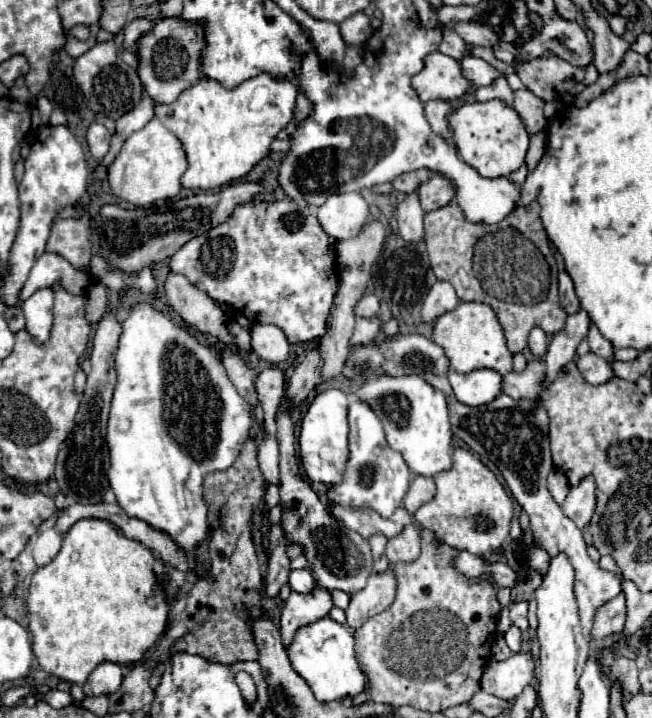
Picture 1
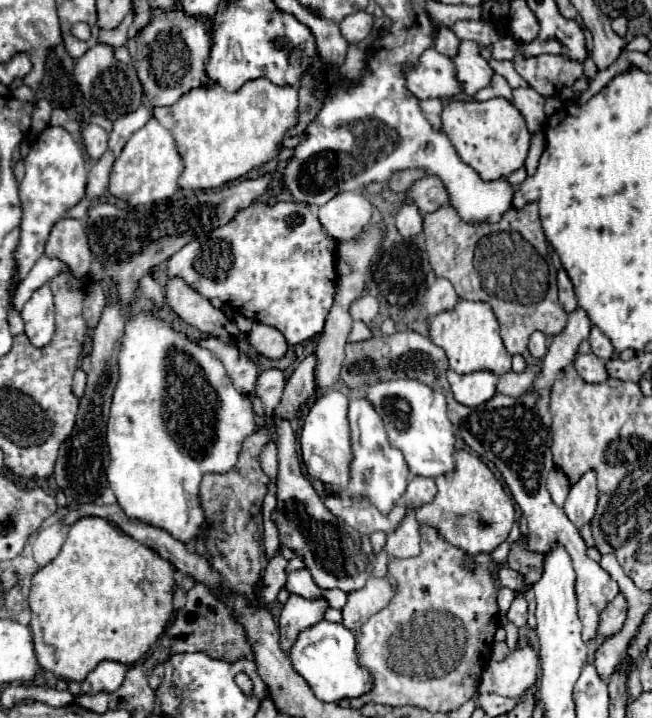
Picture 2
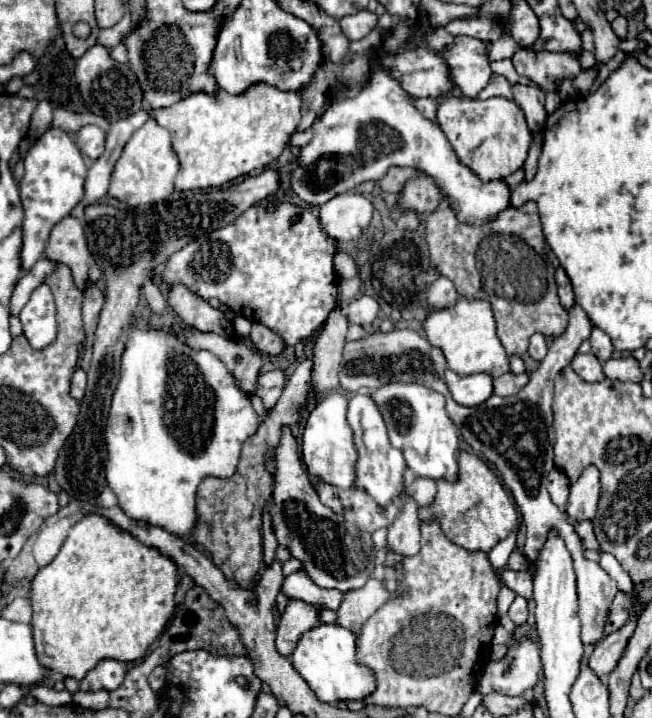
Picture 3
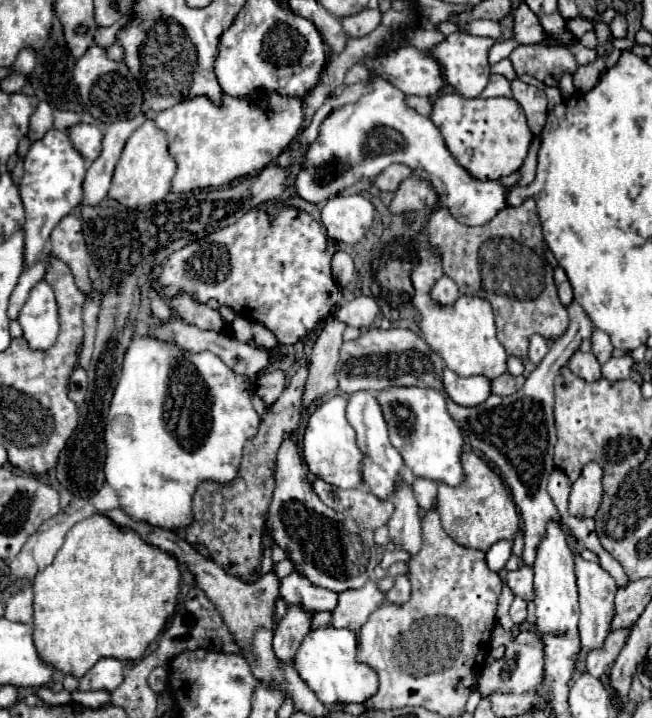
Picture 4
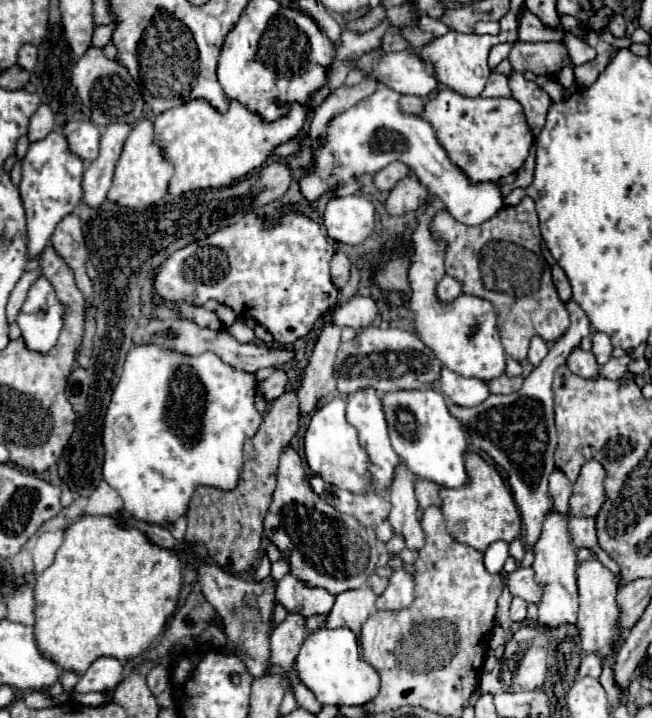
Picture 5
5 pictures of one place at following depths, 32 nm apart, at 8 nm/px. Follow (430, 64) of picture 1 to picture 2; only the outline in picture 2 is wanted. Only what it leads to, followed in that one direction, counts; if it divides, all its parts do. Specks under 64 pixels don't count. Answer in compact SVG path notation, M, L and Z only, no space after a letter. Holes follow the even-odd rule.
M432 48L420 54L420 66L416 66L416 70L408 70L408 90L412 90L420 100L452 98L462 90L462 86L456 80L450 58Z

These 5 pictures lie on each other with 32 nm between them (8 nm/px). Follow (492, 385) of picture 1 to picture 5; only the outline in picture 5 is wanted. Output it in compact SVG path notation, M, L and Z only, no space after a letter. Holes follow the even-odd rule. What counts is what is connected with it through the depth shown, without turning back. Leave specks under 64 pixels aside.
M446 366L442 368L440 378L430 382L430 386L434 390L440 390L442 394L450 396L450 400L458 406L478 406L480 402L484 402L490 396L488 386L482 380L464 378L464 376L456 374L454 370L448 370Z

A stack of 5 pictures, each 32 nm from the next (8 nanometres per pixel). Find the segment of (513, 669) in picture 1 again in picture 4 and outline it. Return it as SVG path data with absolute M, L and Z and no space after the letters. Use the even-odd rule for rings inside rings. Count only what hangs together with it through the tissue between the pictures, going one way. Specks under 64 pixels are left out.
M520 630L516 638L506 646L506 654L502 660L496 660L490 668L486 668L478 680L478 692L482 696L494 694L494 692L510 692L510 694L520 694L520 692L530 692L536 690L542 680L544 680L544 638L540 632L532 630Z

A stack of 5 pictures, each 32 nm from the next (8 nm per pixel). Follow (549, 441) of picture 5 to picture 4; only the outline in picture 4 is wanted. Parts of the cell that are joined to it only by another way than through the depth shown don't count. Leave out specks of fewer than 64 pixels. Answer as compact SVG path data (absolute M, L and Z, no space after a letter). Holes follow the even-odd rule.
M572 302L568 306L570 314L570 326L568 330L554 340L550 352L544 356L544 360L536 366L536 370L526 378L524 386L510 396L496 396L490 394L490 398L474 408L458 406L452 400L448 400L448 412L450 416L460 424L462 432L466 434L470 446L474 450L484 452L502 472L512 498L522 514L524 522L524 554L522 560L526 566L532 566L536 558L536 546L544 534L544 526L552 518L560 518L548 490L548 476L554 470L554 446L556 446L556 428L554 428L554 376L556 372L568 364L570 356L578 350L580 342L584 338L592 336L592 322L586 316L586 312L580 308L580 304Z

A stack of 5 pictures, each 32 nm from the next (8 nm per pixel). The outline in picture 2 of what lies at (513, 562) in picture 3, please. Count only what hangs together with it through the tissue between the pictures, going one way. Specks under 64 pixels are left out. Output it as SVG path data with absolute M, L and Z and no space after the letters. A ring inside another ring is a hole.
M516 542L508 554L508 562L506 562L512 570L520 572L526 576L526 580L530 584L534 584L538 580L538 574L542 570L542 556L540 554L532 554L526 550L524 542Z

